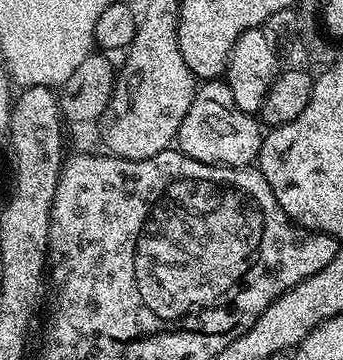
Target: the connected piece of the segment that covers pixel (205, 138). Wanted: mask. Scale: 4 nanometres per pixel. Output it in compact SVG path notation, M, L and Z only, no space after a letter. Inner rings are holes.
M216 79L202 82L192 99L187 116L180 126L178 148L201 163L218 166L250 166L260 158L264 139L260 122L250 113L239 109L231 95L229 84Z

